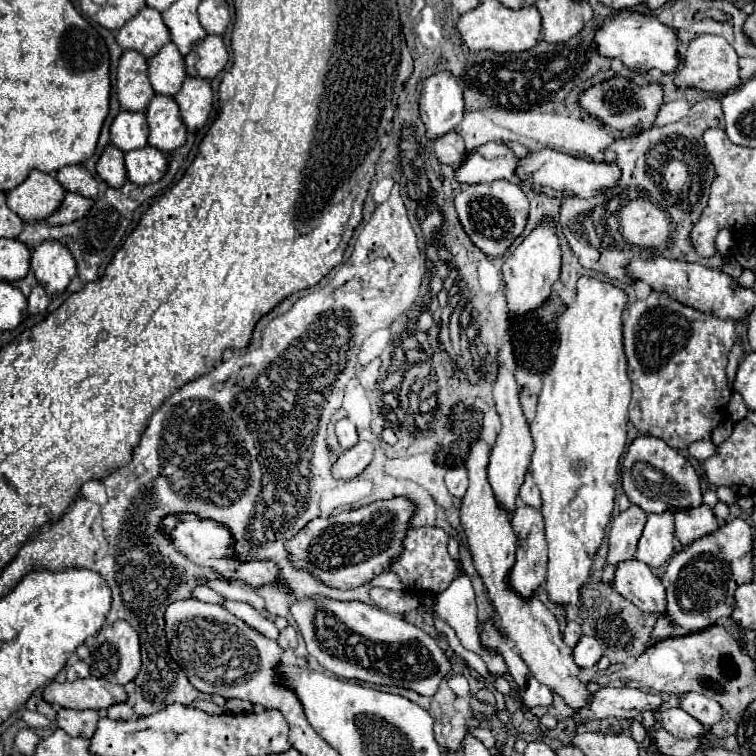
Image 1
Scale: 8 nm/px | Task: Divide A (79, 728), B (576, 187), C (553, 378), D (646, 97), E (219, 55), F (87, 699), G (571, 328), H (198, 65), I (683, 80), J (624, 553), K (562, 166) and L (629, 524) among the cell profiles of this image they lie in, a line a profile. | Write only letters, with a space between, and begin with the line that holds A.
A
B K
C G
D
E H
F
I
J L

